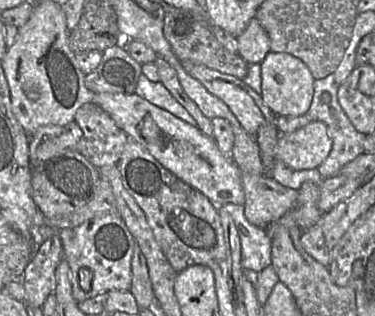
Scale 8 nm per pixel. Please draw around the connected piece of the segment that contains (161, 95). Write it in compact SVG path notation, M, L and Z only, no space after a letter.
M142 75L137 82L135 94L185 122L196 126L194 118L177 102L161 82L152 82Z

